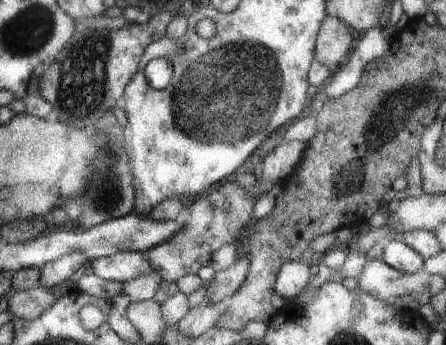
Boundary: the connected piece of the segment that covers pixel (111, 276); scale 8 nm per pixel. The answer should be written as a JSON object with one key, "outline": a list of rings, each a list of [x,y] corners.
{"outline":[[[123,251],[110,257],[103,257],[91,263],[93,276],[105,280],[127,282],[141,275],[150,275],[153,269],[139,251]]]}

